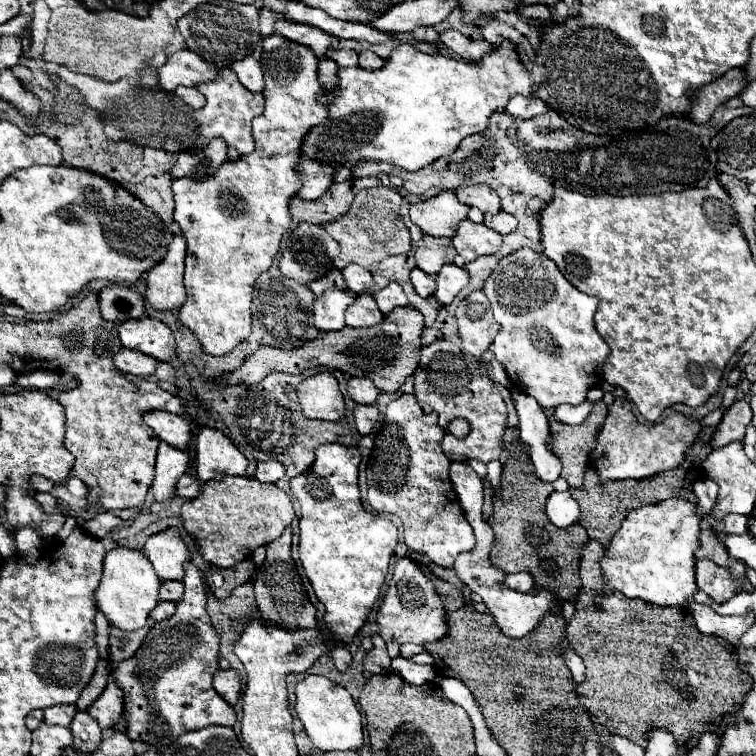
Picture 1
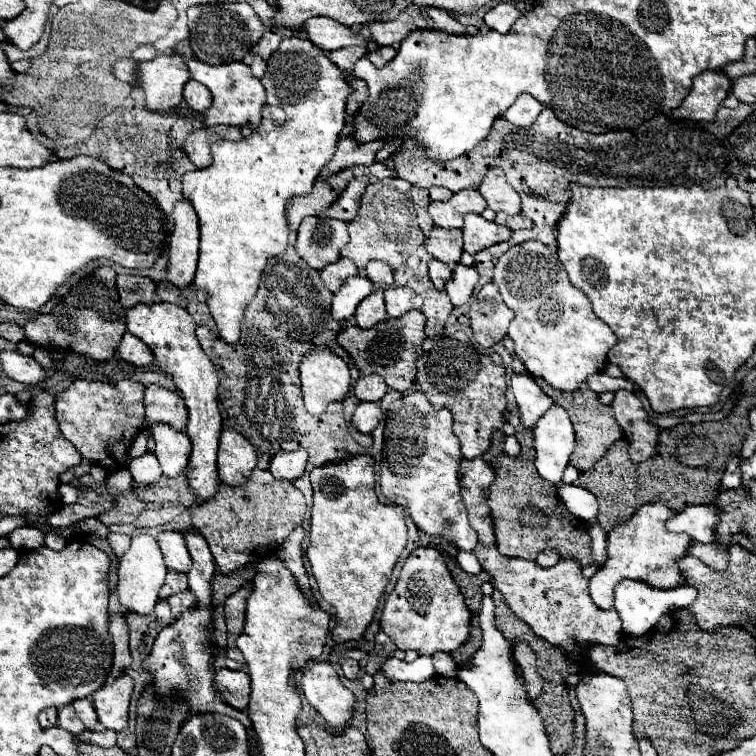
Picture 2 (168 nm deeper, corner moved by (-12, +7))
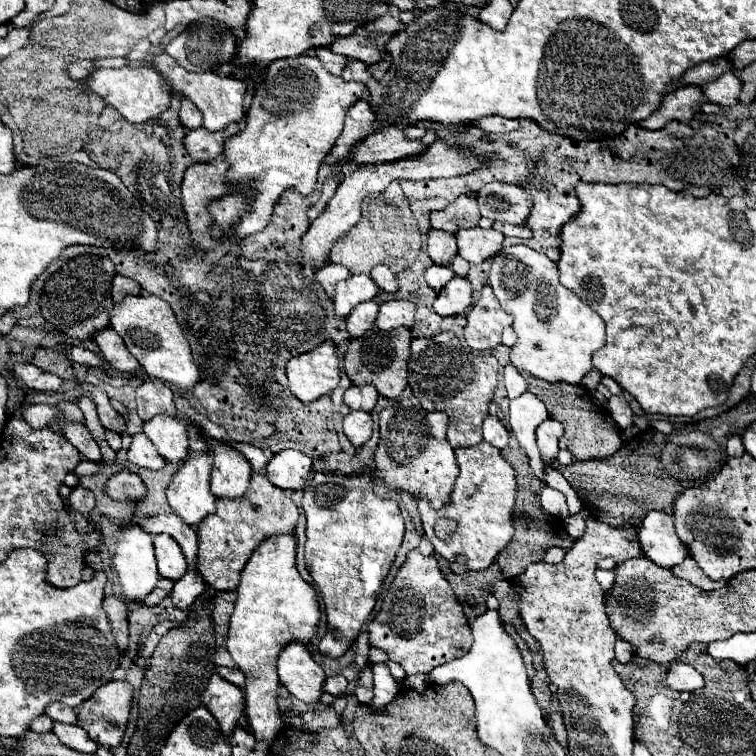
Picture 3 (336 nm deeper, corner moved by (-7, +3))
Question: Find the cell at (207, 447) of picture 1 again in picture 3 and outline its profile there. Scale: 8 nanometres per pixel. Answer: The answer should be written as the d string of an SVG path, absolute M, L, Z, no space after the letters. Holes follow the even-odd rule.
M217 440L211 444L213 468L211 468L211 492L217 498L239 498L249 488L251 466L245 456Z

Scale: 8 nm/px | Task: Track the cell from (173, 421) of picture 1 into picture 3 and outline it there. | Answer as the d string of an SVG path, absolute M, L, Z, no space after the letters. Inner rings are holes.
M149 380L149 382L141 382L137 386L137 412L143 420L153 418L157 412L169 412L169 414L177 414L175 404L173 404L173 392L167 384L159 382L159 380Z

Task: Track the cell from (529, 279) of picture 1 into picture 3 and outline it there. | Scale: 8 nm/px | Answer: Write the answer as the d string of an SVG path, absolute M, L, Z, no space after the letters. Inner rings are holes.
M505 246L491 262L489 286L503 310L513 316L517 344L511 348L511 364L545 382L579 384L591 370L591 356L605 346L605 324L571 290L561 286L557 264L529 246Z

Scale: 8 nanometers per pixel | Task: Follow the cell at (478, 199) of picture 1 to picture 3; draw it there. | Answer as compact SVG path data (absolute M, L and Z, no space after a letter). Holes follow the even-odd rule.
M491 182L477 194L481 216L509 224L525 224L531 212L531 194L517 184Z

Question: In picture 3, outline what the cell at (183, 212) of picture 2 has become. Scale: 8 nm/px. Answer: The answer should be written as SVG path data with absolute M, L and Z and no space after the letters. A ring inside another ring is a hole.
M215 160L213 164L189 166L181 184L181 192L183 192L183 210L187 214L187 224L195 244L199 244L201 250L217 248L221 240L215 240L211 236L211 214L207 212L207 200L217 200L219 196L223 196L223 192L227 192L227 162Z

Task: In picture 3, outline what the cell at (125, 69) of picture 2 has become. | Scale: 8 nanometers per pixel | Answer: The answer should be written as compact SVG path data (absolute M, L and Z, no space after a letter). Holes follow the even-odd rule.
M81 60L81 62L75 62L75 64L71 64L69 68L67 68L67 74L71 76L71 78L79 78L79 80L85 80L91 72L93 72L95 68L93 68L93 62L91 60Z

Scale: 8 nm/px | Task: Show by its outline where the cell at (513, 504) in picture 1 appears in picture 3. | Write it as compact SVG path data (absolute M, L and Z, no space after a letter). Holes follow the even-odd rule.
M511 434L511 440L507 444L505 450L501 450L503 458L513 466L515 474L517 474L517 502L515 502L515 512L513 512L513 526L515 526L515 534L513 540L507 544L507 548L503 548L497 556L497 564L503 570L503 576L507 580L519 576L529 564L543 560L543 554L547 552L547 548L551 546L559 546L563 550L569 550L573 546L573 538L569 538L565 534L565 530L555 528L551 520L555 520L553 516L547 516L539 504L539 492L543 490L543 482L539 478L535 478L535 474L531 472L527 454L523 452L523 448L519 446L519 442L515 440L515 436Z

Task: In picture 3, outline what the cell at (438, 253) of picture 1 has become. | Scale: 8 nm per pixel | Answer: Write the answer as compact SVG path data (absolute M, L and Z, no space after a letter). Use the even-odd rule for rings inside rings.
M429 230L427 234L427 254L435 264L447 266L457 256L455 236L443 230Z

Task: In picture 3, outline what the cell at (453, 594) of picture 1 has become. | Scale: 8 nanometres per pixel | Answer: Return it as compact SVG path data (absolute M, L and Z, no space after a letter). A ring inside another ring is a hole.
M439 558L439 564L443 566L445 578L451 584L457 600L465 606L465 616L467 620L475 620L477 616L481 616L483 612L487 612L487 596L491 594L493 582L501 580L503 574L499 570L499 564L493 562L487 570L479 570L479 572L465 572L465 574L455 574L449 570L449 564Z

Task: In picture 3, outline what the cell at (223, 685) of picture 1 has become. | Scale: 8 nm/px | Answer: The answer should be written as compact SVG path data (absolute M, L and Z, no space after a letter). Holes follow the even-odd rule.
M213 674L203 692L203 704L219 722L223 736L231 736L237 726L237 720L243 716L245 710L243 692L219 674Z

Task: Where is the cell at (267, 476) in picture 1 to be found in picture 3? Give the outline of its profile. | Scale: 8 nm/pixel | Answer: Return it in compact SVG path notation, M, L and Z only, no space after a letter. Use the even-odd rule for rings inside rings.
M283 450L269 460L265 474L277 488L301 490L309 478L311 466L313 466L311 458L305 456L303 452Z

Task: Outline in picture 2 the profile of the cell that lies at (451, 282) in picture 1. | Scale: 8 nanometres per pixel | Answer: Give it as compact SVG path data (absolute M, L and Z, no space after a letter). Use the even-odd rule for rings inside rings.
M456 264L452 278L446 284L446 292L450 296L450 302L454 306L462 306L470 300L474 286L478 282L478 270L474 266L464 266L464 264Z

